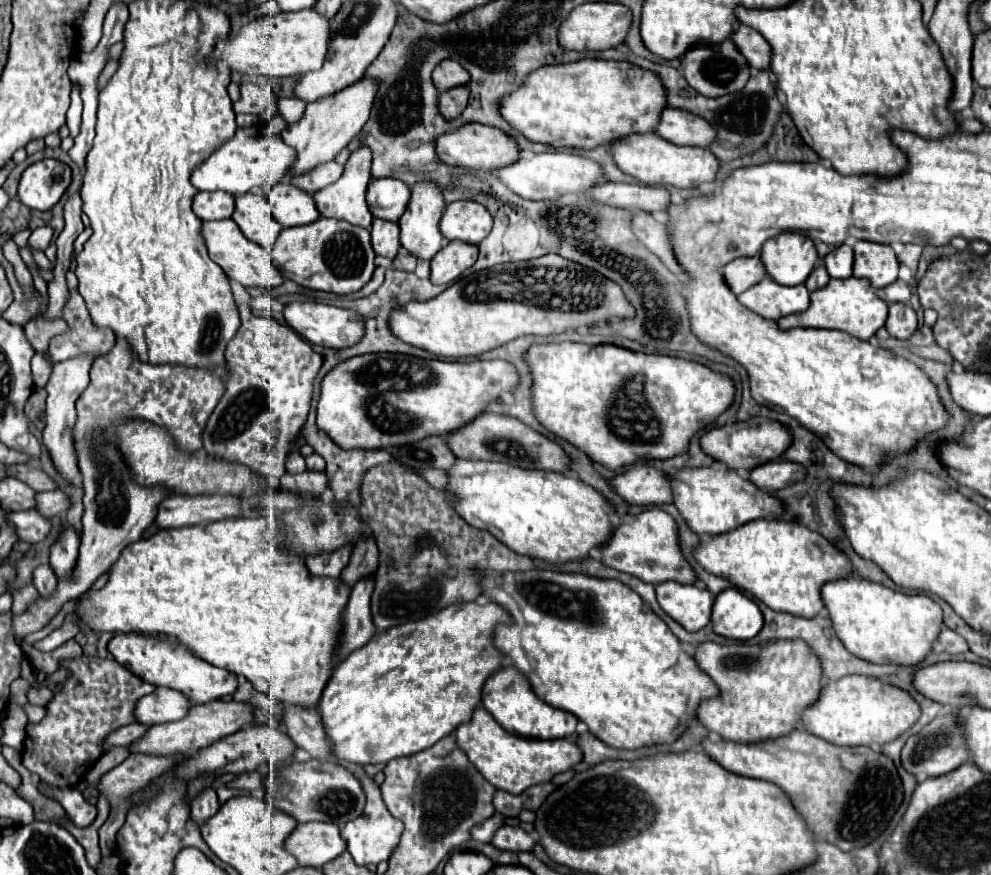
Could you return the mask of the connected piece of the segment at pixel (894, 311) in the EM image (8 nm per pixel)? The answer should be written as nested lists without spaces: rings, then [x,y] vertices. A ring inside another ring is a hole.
[[[891,304],[889,306],[889,318],[885,324],[887,332],[897,340],[907,340],[917,330],[917,314],[911,306],[905,304]]]

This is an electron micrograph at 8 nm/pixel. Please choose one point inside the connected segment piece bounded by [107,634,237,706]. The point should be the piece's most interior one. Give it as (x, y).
(161, 663)

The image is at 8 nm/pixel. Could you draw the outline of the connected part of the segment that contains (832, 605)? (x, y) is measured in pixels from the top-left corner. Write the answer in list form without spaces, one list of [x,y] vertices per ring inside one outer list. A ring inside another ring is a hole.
[[[853,574],[849,578],[825,582],[825,586],[821,588],[821,598],[829,612],[833,630],[843,646],[851,654],[873,664],[919,664],[937,640],[943,624],[941,608],[929,596],[897,594],[883,584]]]

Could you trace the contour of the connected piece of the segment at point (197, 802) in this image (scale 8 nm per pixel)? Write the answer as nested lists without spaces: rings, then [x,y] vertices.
[[[205,788],[193,802],[191,802],[191,820],[197,826],[203,826],[211,816],[215,816],[219,810],[217,794],[211,788]]]

